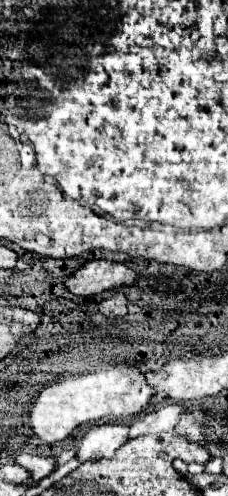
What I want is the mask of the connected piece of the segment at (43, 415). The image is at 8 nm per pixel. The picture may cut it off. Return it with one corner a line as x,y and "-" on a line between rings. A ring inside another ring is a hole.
108,364
102,366
102,370
98,372
82,376
66,376
58,382
48,384
34,400
28,414
28,424
42,442
52,444
64,440
82,424
102,418
122,420
124,416
142,414
148,408
152,394
154,390
146,384
142,372
132,372
126,368
126,364
116,366

